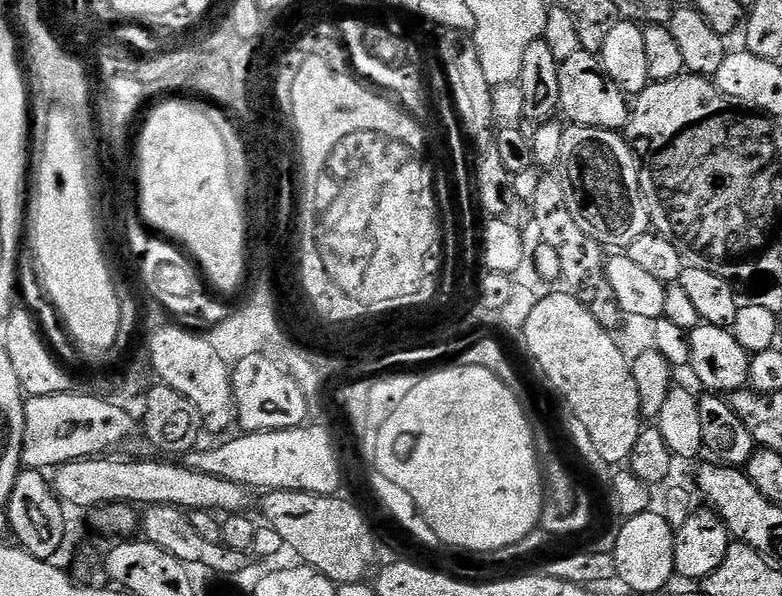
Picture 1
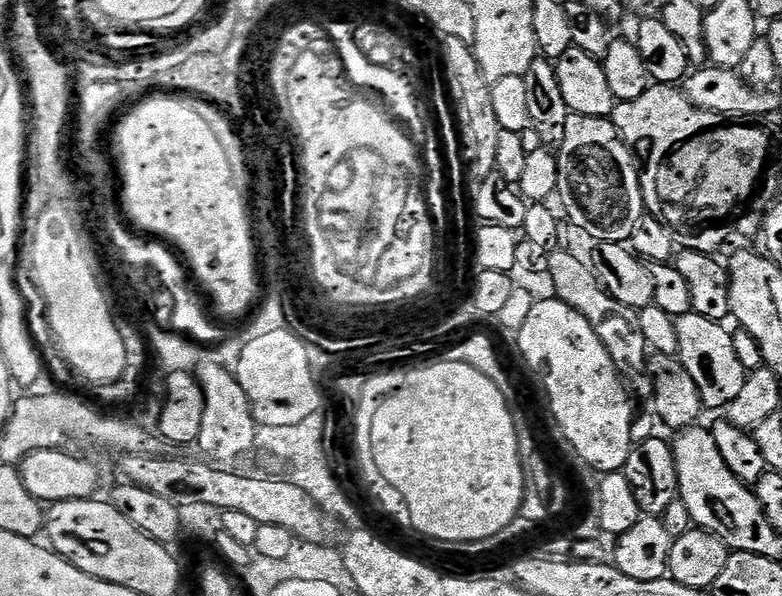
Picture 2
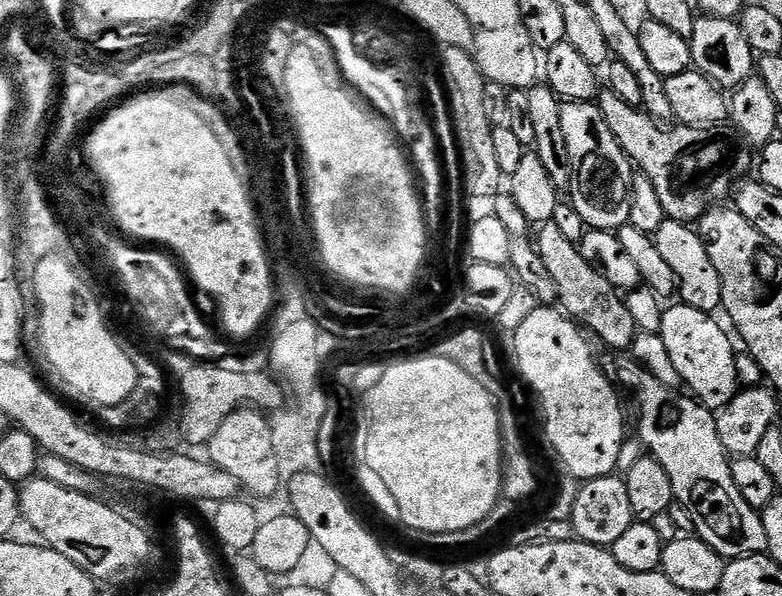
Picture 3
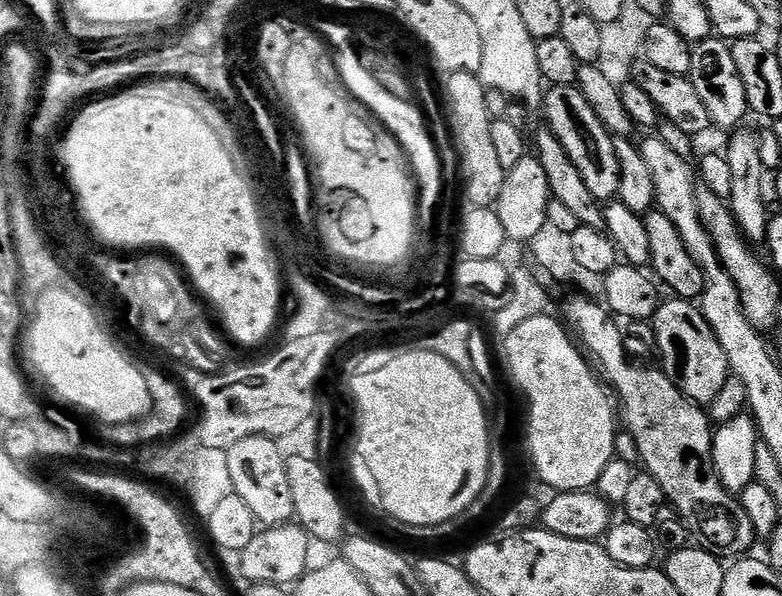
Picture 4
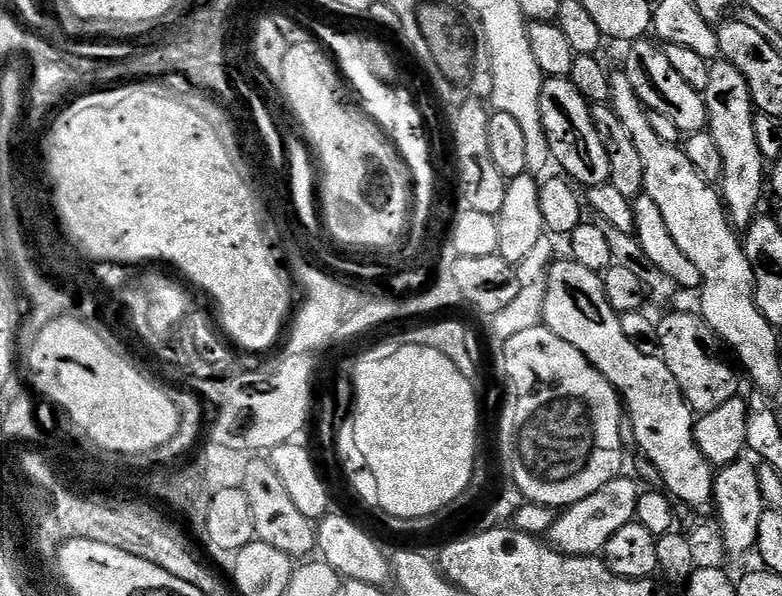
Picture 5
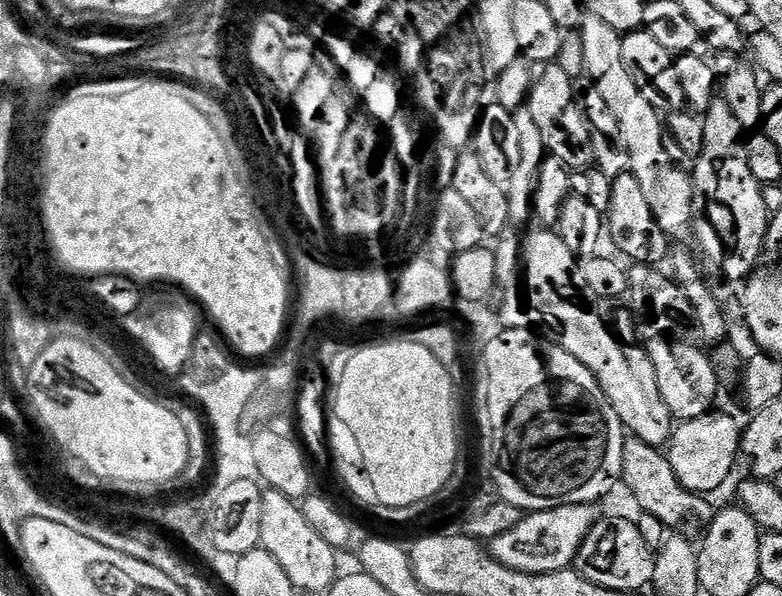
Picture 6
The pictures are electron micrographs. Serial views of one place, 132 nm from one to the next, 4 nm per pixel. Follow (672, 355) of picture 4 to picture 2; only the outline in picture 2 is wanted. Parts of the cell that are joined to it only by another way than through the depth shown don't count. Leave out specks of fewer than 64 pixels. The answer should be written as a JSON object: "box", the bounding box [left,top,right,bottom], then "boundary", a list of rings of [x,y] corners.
{"box":[675,311,746,409],"boundary":[[[694,311],[675,317],[675,321],[678,332],[678,359],[694,378],[703,407],[727,409],[728,404],[741,393],[746,377],[746,370],[742,362],[738,362],[738,354],[734,351],[732,332],[724,329],[723,323],[702,318],[702,314]]]}

